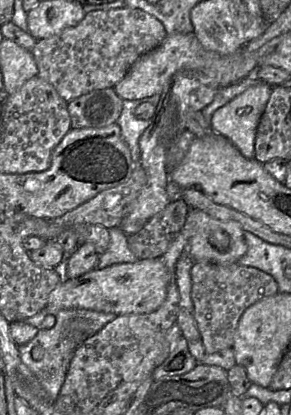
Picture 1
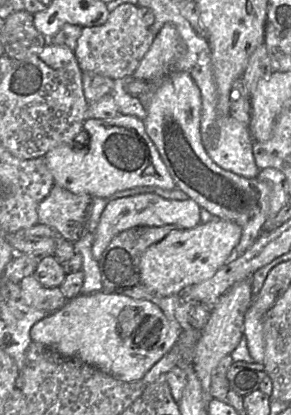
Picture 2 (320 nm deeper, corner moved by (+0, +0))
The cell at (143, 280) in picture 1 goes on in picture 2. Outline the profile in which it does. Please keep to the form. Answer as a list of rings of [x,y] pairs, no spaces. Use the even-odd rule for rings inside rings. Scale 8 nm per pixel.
[[[215,218],[190,229],[172,231],[161,241],[149,246],[140,259],[142,284],[160,296],[180,295],[182,290],[212,277],[233,257],[233,248],[241,237],[241,227],[233,221]]]

